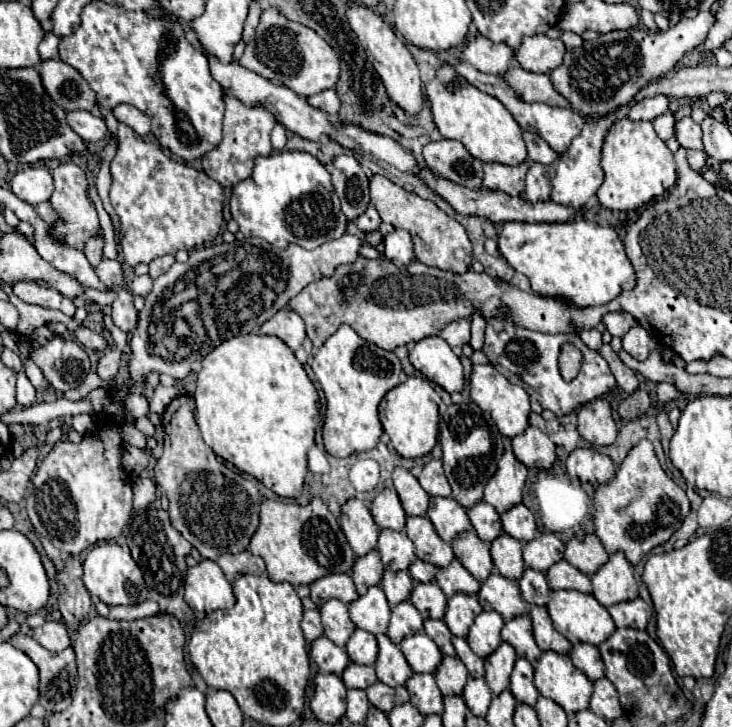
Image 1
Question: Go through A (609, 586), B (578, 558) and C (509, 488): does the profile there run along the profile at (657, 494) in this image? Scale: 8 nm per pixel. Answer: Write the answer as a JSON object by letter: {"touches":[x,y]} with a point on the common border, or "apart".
{"A":{"touches":[625,557]},"B":{"touches":[602,543]},"C":"apart"}

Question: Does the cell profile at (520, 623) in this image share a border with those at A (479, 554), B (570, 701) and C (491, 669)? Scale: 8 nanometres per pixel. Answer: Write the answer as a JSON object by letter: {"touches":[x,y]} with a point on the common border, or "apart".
{"A":"apart","B":{"touches":[538,658]},"C":{"touches":[512,647]}}

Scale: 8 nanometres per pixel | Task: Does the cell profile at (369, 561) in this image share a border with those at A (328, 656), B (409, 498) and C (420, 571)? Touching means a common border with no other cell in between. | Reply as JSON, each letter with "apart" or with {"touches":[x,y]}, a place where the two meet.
{"A":"apart","B":"apart","C":"apart"}

